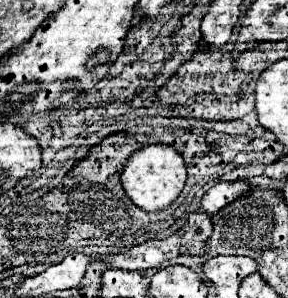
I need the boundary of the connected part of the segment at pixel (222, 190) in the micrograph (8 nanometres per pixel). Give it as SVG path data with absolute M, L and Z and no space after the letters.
M220 181L216 185L210 187L210 191L202 197L200 201L200 211L214 215L218 213L222 207L226 207L230 201L234 201L236 197L246 195L246 191L250 191L252 187L246 185L244 181Z

